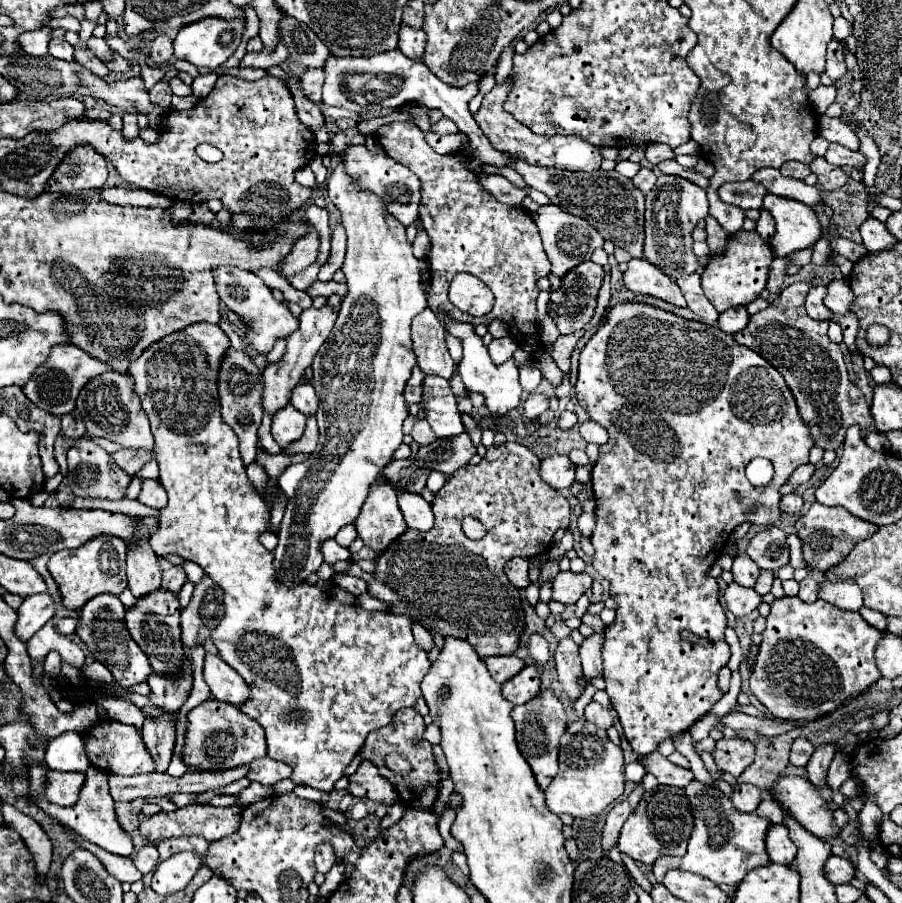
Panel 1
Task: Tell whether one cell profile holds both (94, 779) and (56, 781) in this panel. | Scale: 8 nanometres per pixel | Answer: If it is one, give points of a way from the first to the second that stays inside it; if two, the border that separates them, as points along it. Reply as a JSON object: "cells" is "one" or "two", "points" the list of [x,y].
{"cells":"two","points":[[47,769],[47,780],[44,783],[44,793],[53,804],[58,804],[62,807],[71,807],[77,803],[81,788],[85,783],[84,773]]}

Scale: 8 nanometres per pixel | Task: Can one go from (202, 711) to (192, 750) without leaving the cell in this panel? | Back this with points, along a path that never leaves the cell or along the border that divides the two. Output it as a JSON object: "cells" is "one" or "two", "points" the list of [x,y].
{"cells":"one","points":[[196,731]]}

